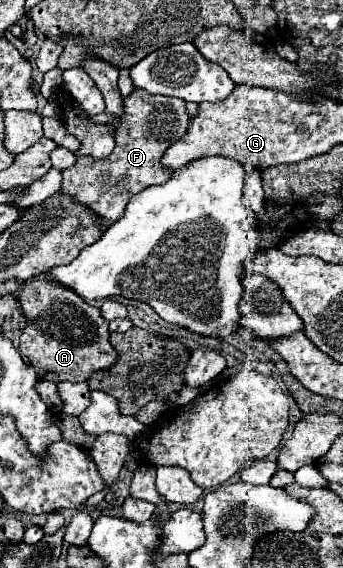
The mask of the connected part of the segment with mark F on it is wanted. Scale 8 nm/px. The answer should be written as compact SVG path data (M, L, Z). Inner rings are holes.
M133 89L125 99L125 117L115 131L115 149L107 159L79 155L75 165L63 171L63 191L73 195L77 201L87 203L97 215L107 221L117 221L125 211L125 205L133 195L151 185L165 183L173 171L161 165L161 157L169 145L179 141L187 133L189 115L185 101L179 97L151 95L145 89Z

